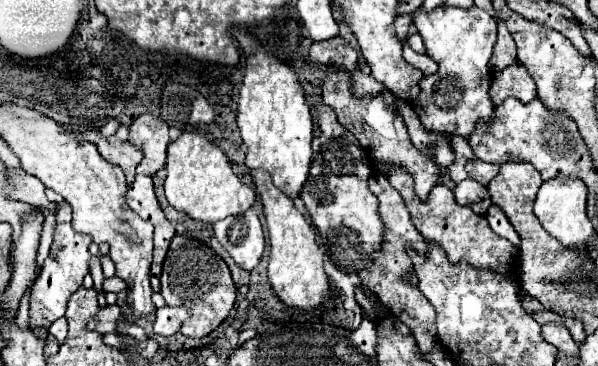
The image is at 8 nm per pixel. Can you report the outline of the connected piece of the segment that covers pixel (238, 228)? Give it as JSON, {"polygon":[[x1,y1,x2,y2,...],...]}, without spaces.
{"polygon":[[250,208,248,212,216,222,214,236,244,270,252,270,260,262,266,242,256,210]]}

